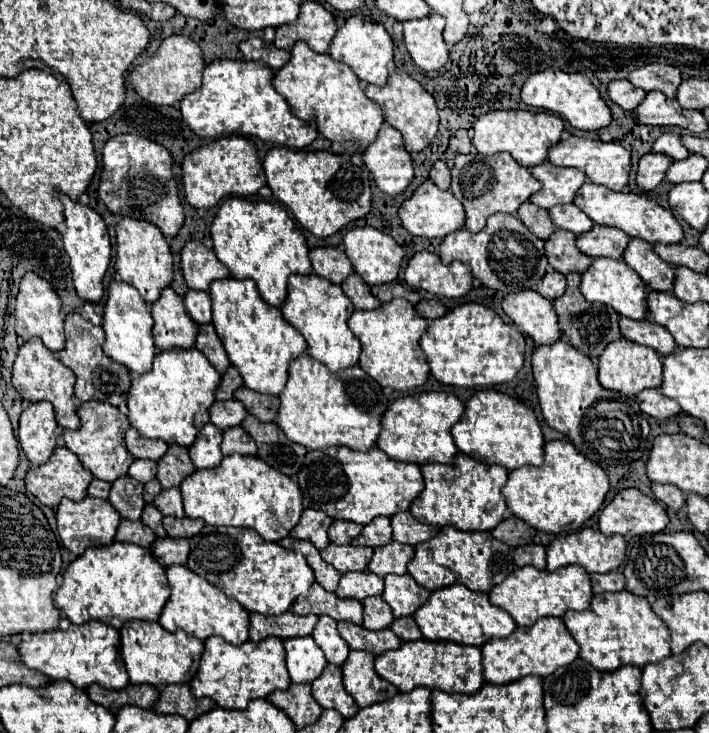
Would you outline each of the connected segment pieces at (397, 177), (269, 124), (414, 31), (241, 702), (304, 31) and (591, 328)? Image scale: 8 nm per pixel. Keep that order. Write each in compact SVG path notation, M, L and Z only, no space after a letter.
M382 126L378 132L378 138L362 152L362 160L366 164L366 168L370 170L370 174L374 176L376 186L384 192L384 194L400 194L406 190L406 186L410 184L414 170L412 170L412 160L410 154L404 150L404 142L402 142L402 134L392 128L392 126Z
M212 60L202 74L202 86L186 94L180 102L182 120L198 136L218 138L226 134L240 134L260 138L284 148L306 148L316 136L316 126L296 118L286 100L272 86L274 72L260 62L244 60Z
M428 14L420 20L404 22L404 44L416 66L422 70L438 70L448 60L448 50L442 40L444 20L438 14Z
M212 636L204 640L204 652L200 658L200 666L190 680L190 690L198 698L212 698L220 708L244 710L250 700L266 698L274 690L286 690L290 684L290 676L286 676L282 640L276 636L268 636L260 642L246 640L240 646L228 644L226 640Z
M304 2L298 18L292 24L276 28L274 44L290 50L294 42L304 40L314 52L326 52L336 34L334 16L320 2Z
M576 272L566 274L566 280L568 280L566 292L554 300L560 330L574 348L586 352L586 356L590 356L590 358L598 358L602 354L602 348L606 348L606 344L610 344L612 340L618 340L622 336L618 330L618 314L610 306L586 302L582 298L582 294L578 292L580 276Z

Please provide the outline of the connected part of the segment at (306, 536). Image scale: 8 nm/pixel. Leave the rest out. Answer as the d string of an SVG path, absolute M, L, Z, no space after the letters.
M306 508L302 512L300 522L290 530L292 538L302 538L302 540L310 540L318 550L322 550L330 540L328 540L328 526L330 526L332 518L326 516L320 510L314 508Z

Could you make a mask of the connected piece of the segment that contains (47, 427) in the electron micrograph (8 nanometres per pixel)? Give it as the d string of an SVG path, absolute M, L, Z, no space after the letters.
M32 402L20 414L18 442L32 466L44 464L56 448L56 420L50 402Z

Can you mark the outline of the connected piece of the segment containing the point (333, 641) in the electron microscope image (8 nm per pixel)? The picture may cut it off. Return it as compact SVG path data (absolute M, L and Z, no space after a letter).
M320 616L318 618L318 624L314 626L314 632L312 632L312 638L314 642L324 650L326 654L326 660L330 664L336 664L336 666L342 666L350 648L348 644L340 638L338 630L336 630L336 622L330 618L330 616Z

